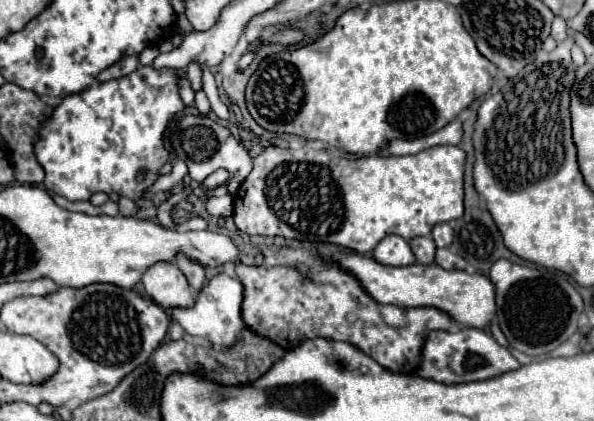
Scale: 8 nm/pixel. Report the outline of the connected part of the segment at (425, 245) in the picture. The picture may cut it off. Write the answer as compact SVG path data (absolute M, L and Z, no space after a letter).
M427 235L427 237L415 237L409 241L409 247L411 251L415 253L415 259L417 263L423 263L423 265L429 265L433 259L435 259L435 241Z

